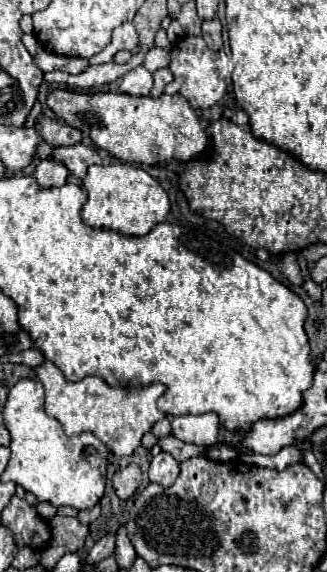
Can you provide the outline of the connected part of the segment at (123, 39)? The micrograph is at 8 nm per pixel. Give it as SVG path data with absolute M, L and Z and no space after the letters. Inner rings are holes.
M126 22L122 26L118 26L114 32L112 32L112 40L110 44L96 56L90 58L90 64L104 64L104 62L112 62L114 54L120 52L120 50L136 50L138 46L138 32L136 28Z

